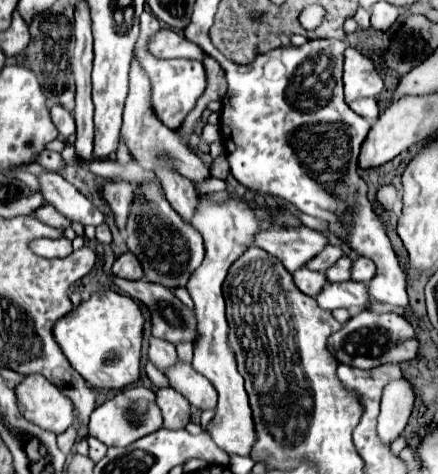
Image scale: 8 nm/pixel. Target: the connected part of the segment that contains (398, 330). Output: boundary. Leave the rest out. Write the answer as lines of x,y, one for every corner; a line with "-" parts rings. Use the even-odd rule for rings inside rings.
362,311
354,315
334,337
330,337
330,345
340,363
348,363
358,369
372,369
384,363
402,363
418,357
420,341
416,329
410,321
396,313
376,313

